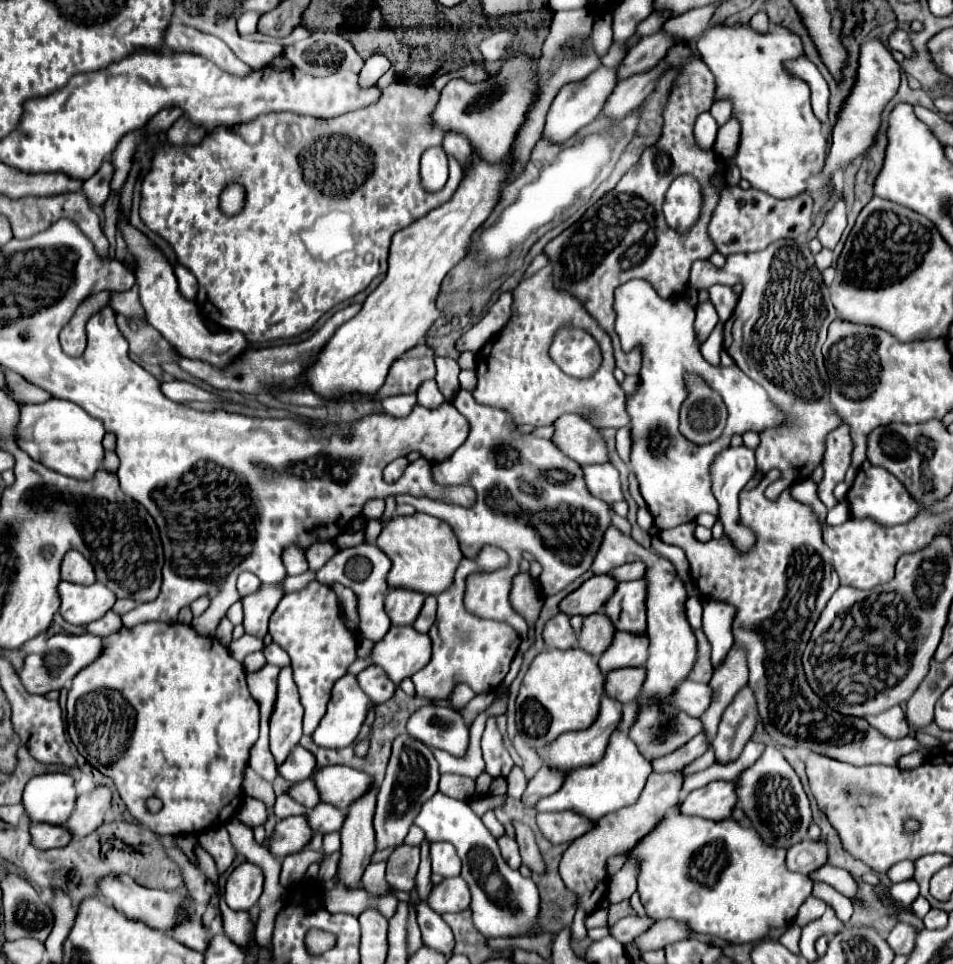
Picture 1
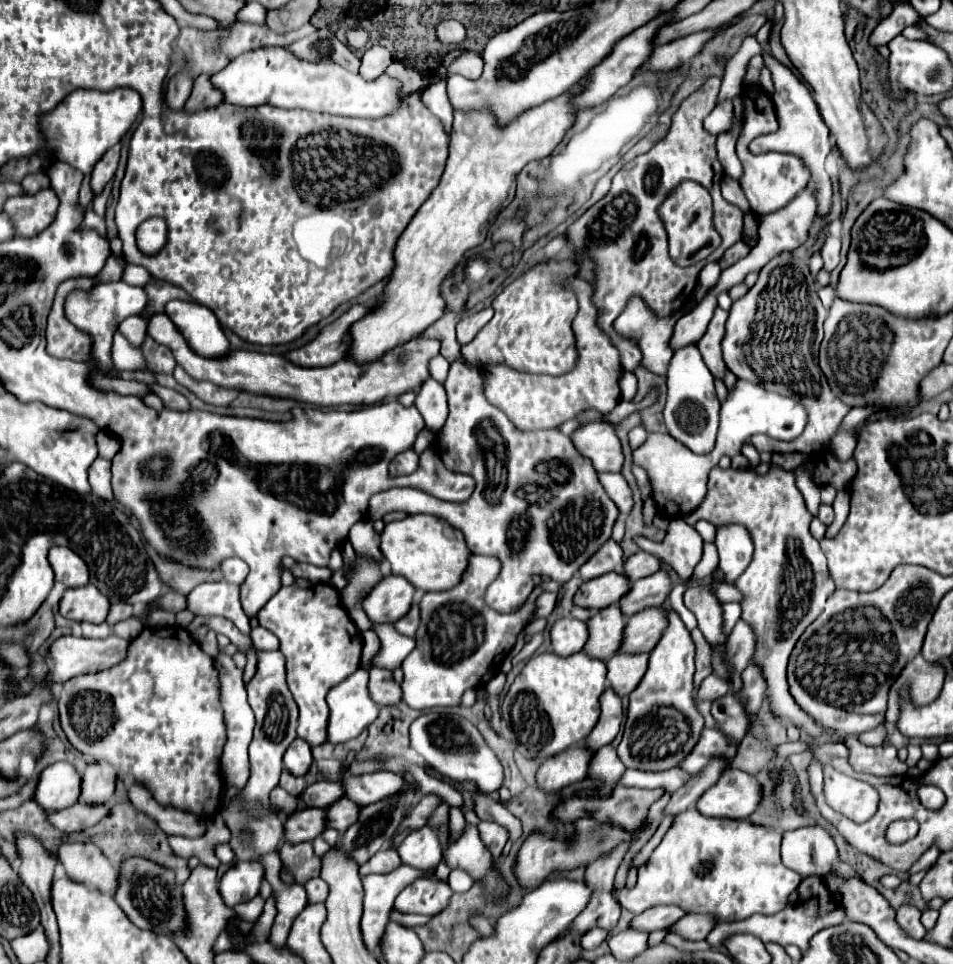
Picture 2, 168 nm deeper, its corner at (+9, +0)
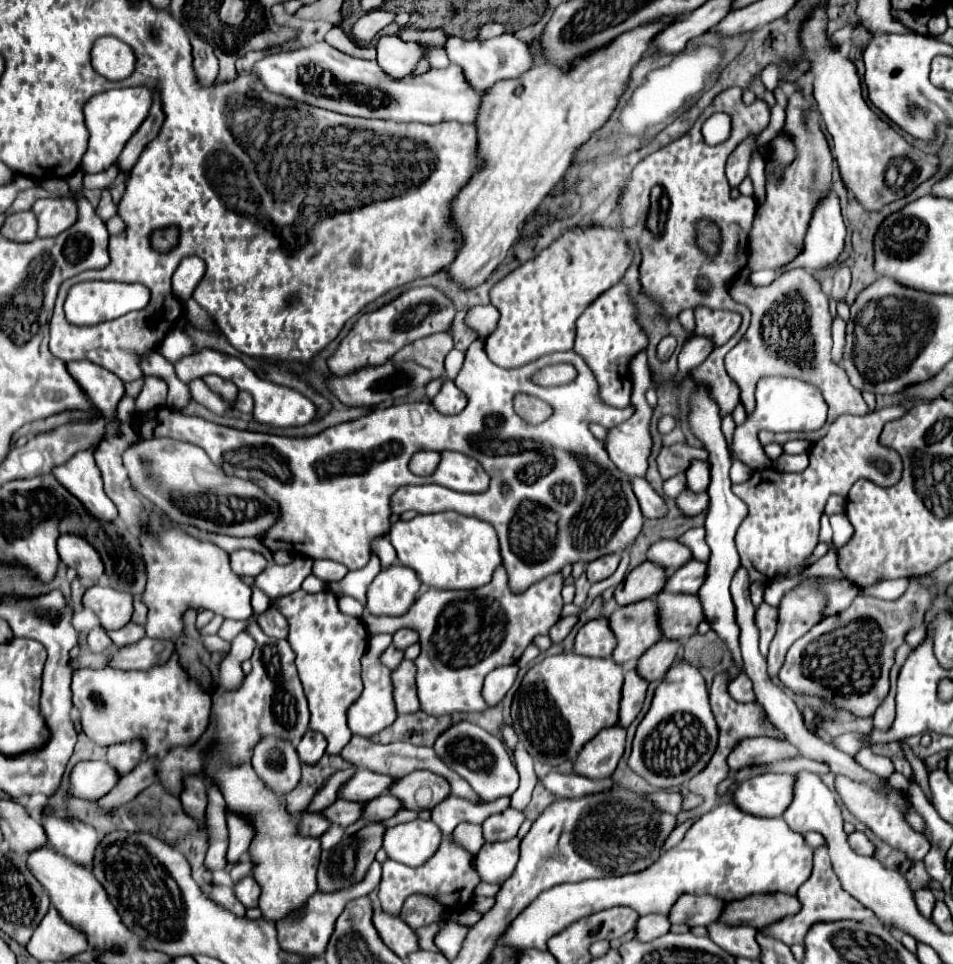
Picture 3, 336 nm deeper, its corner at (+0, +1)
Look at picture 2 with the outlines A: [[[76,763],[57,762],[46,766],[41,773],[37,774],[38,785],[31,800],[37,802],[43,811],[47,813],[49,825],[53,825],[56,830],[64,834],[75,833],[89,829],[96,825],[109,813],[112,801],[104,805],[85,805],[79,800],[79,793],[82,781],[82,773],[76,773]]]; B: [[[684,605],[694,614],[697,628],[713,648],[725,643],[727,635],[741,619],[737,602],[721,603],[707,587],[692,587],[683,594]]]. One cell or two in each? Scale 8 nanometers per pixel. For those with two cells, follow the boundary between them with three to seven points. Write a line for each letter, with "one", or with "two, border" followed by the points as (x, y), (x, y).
A: two, border (78, 800), (67, 808), (50, 811), (47, 814)
B: two, border (720, 601), (720, 628), (726, 636)

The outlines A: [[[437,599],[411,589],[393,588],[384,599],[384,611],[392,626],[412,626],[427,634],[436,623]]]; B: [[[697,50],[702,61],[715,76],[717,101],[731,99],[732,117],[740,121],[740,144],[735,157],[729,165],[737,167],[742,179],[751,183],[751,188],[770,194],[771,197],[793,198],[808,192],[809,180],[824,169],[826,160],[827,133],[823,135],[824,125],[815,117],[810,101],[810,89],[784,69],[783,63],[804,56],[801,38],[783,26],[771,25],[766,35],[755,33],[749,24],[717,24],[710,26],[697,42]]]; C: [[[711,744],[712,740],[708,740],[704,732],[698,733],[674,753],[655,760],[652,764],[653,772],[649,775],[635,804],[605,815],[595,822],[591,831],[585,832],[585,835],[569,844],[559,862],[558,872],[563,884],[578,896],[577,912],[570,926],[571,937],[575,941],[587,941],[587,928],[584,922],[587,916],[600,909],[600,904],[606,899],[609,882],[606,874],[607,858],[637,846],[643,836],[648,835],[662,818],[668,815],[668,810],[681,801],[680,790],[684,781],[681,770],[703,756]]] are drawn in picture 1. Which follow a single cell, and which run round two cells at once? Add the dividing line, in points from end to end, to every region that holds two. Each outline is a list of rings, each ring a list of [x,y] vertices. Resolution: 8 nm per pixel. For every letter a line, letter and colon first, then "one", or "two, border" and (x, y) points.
A: two, border (426, 596), (420, 611), (412, 625)
B: one
C: two, border (680, 771), (666, 771), (653, 772)

